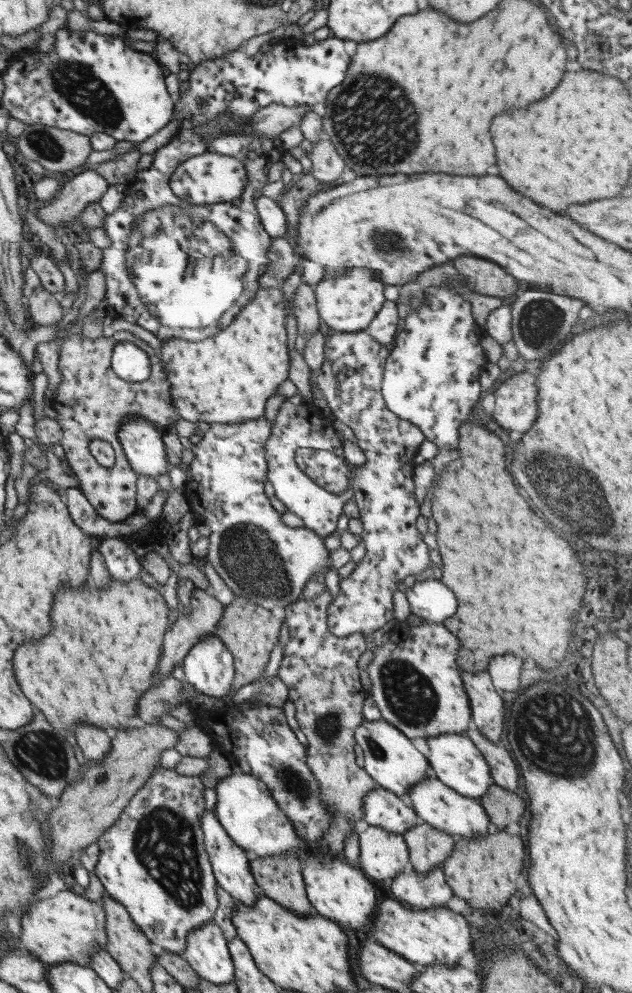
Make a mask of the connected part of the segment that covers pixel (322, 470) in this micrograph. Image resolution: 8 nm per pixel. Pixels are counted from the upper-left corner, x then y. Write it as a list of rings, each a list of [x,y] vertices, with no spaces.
[[[323,328],[323,334],[327,334],[329,336],[328,339],[325,339],[325,348],[323,348],[323,364],[321,364],[321,368],[317,370],[316,383],[318,388],[320,389],[321,394],[324,396],[327,406],[329,410],[331,410],[331,414],[335,416],[335,418],[339,422],[343,422],[345,426],[351,428],[353,432],[353,436],[355,436],[355,444],[359,446],[359,448],[363,451],[365,456],[365,462],[361,466],[353,466],[349,463],[346,466],[338,464],[334,462],[332,455],[328,451],[323,450],[314,450],[314,449],[297,449],[294,452],[294,461],[296,462],[297,468],[301,469],[301,472],[305,473],[312,482],[315,482],[317,486],[323,488],[326,492],[332,493],[333,495],[339,495],[343,493],[346,487],[349,487],[349,490],[353,492],[353,501],[357,508],[359,509],[359,521],[363,524],[360,542],[363,544],[363,548],[365,549],[365,556],[363,556],[363,560],[359,561],[352,572],[348,575],[347,578],[343,578],[339,580],[338,584],[338,592],[335,595],[335,598],[332,598],[331,602],[328,604],[326,608],[326,626],[328,630],[331,631],[333,636],[337,636],[337,638],[345,638],[345,636],[351,636],[352,634],[361,634],[361,636],[366,637],[367,635],[371,635],[372,632],[379,630],[384,626],[387,622],[391,621],[393,617],[393,600],[391,596],[393,596],[393,590],[397,588],[397,584],[402,580],[408,582],[411,581],[412,577],[415,574],[419,574],[421,571],[425,570],[428,566],[431,565],[429,560],[428,548],[423,543],[422,535],[417,531],[415,527],[415,522],[419,514],[419,507],[415,494],[414,494],[414,485],[412,484],[412,470],[414,467],[413,457],[417,454],[417,448],[421,442],[425,439],[421,430],[419,430],[414,424],[407,422],[406,420],[401,420],[401,418],[397,417],[395,413],[391,412],[384,403],[382,398],[382,394],[380,391],[384,364],[387,360],[387,355],[389,355],[390,346],[385,344],[379,344],[377,340],[373,340],[369,334],[367,334],[364,330],[357,332],[337,332],[328,330]]]

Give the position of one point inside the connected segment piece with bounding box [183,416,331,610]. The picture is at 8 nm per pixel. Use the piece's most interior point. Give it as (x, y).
(260, 559)

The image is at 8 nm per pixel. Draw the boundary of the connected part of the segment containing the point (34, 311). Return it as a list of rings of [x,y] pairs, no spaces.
[[[41,286],[35,288],[25,301],[32,326],[53,326],[63,316],[64,311],[60,310],[58,296]]]

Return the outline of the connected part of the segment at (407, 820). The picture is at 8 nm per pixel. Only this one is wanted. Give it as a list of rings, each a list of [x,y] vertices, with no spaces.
[[[375,786],[367,792],[367,795],[363,796],[363,810],[361,811],[363,811],[362,819],[368,826],[381,827],[383,830],[387,830],[387,832],[393,832],[400,835],[420,822],[412,808],[408,808],[398,796],[391,794],[388,790],[379,786],[377,786],[377,789]]]

